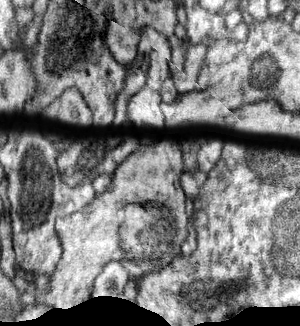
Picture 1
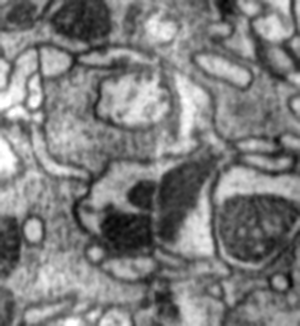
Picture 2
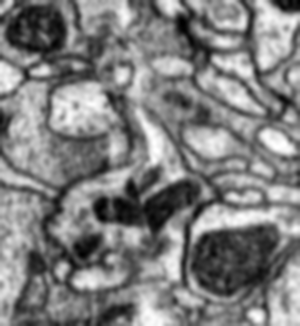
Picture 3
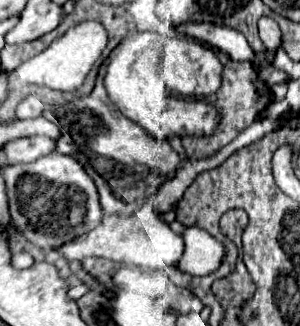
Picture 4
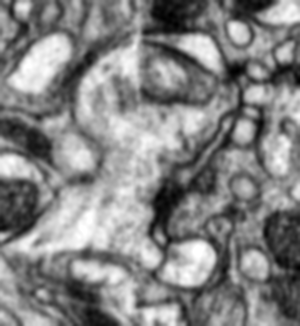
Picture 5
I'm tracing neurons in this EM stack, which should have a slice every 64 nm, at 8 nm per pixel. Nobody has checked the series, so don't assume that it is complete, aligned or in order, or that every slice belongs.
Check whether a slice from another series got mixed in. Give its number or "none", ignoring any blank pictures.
1

